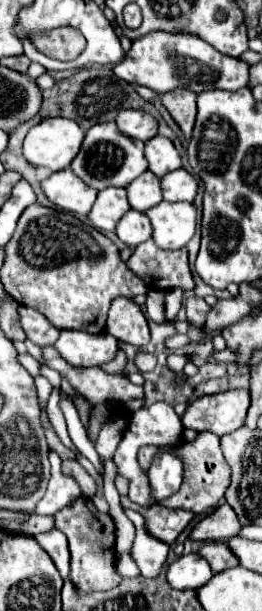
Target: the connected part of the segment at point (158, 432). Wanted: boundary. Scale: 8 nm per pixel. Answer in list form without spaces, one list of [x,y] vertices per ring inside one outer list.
[[[155,402],[151,406],[143,406],[141,410],[125,412],[125,422],[127,422],[127,428],[123,432],[123,438],[121,438],[119,446],[117,446],[113,462],[117,466],[119,476],[123,476],[123,478],[129,480],[129,498],[131,498],[131,502],[135,502],[139,506],[153,506],[155,498],[151,496],[151,484],[149,484],[147,472],[137,462],[137,450],[141,446],[145,446],[145,444],[151,444],[151,446],[173,444],[177,440],[183,424],[181,424],[179,416],[175,416],[173,406],[167,404],[167,402]]]

